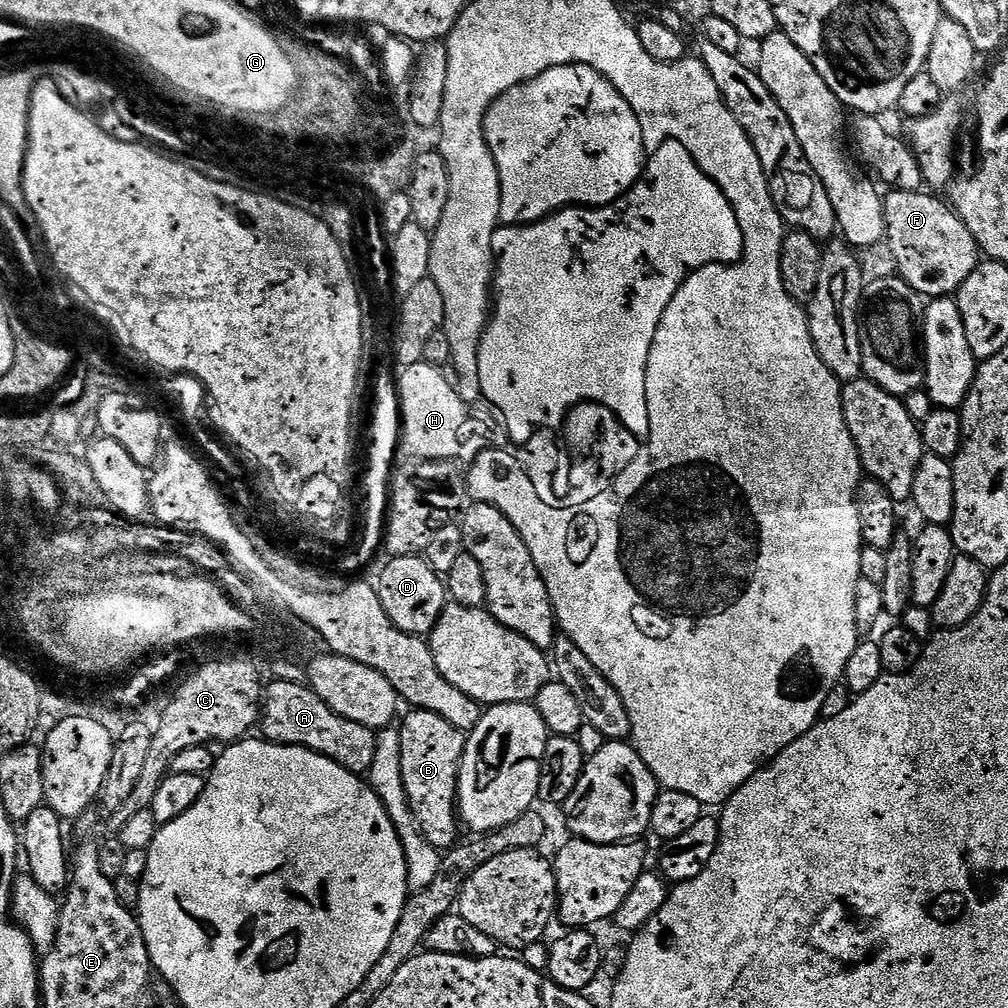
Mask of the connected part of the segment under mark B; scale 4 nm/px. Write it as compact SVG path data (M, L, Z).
M419 711L410 713L404 724L399 725L402 782L416 827L426 842L435 848L448 850L456 840L460 763L464 757L466 736L438 712Z

